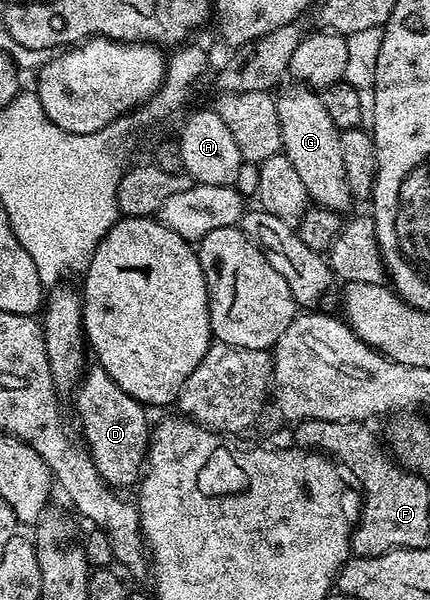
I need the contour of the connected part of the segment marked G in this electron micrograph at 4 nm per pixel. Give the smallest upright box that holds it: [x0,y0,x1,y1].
[274,84,352,211]

